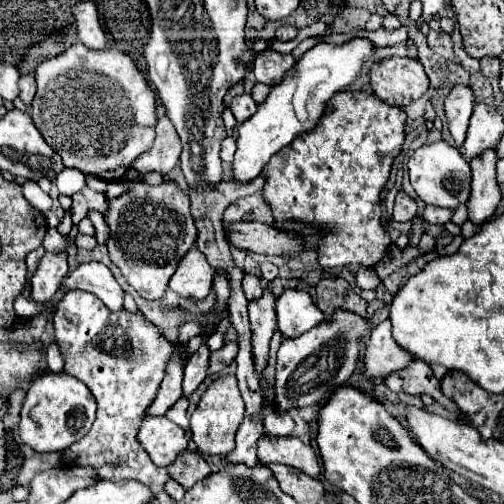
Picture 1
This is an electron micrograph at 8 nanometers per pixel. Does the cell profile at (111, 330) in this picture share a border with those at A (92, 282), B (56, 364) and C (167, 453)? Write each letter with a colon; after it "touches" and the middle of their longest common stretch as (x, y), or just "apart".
A: touches (97, 297)
B: touches (61, 356)
C: touches (145, 449)

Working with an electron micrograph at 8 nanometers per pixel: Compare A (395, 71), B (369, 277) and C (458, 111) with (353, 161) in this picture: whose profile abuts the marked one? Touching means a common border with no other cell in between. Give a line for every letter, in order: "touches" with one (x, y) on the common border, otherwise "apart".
A: touches (383, 101)
B: touches (365, 266)
C: apart

